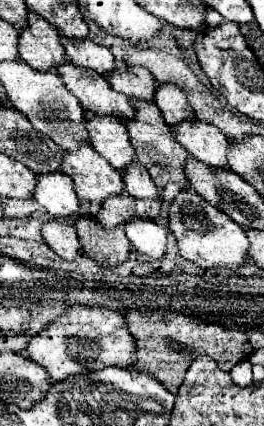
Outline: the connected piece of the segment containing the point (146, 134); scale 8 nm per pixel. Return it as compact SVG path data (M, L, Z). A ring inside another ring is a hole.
M130 100L136 116L132 116L132 120L126 120L124 126L128 128L128 136L132 140L132 146L136 150L136 158L138 162L148 170L148 174L152 176L156 186L166 186L168 182L176 182L180 188L184 188L188 184L188 180L184 178L184 160L188 158L188 152L174 140L168 124L164 124L164 118L160 114L160 110L156 108L156 104L148 104L148 100Z

